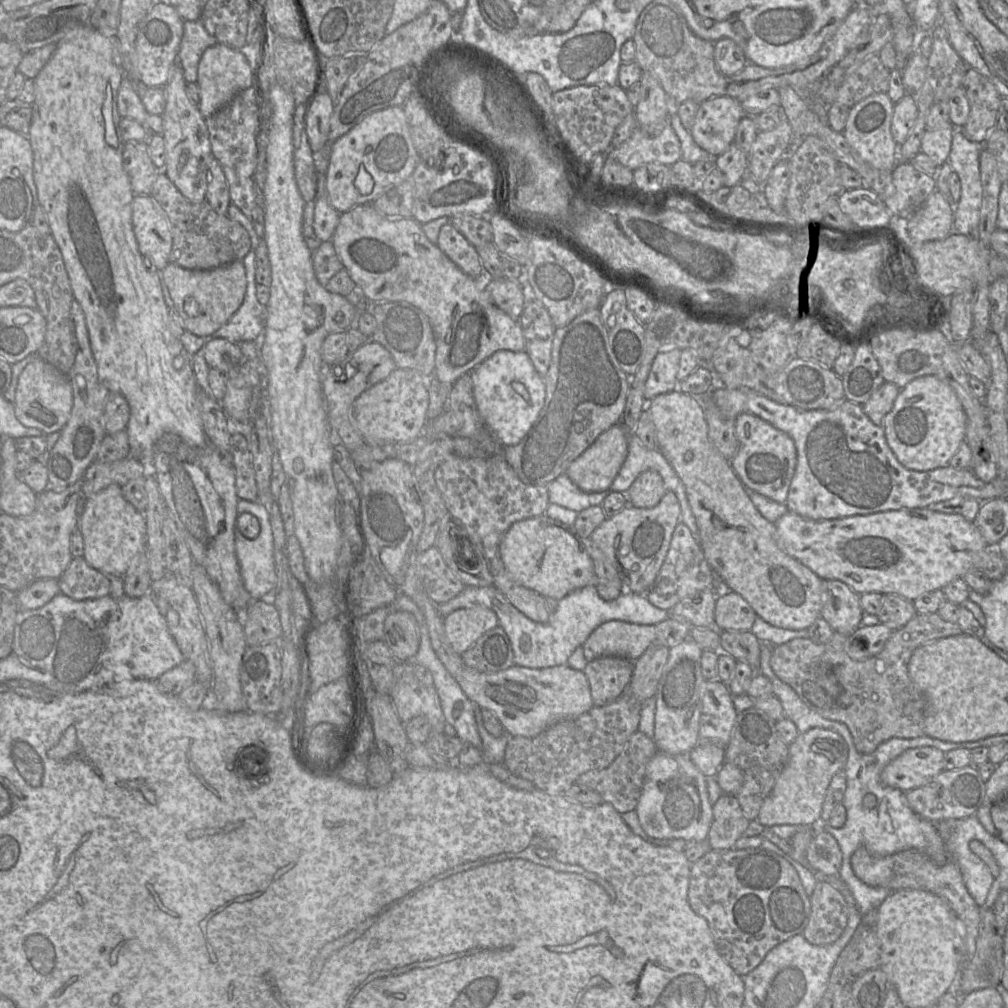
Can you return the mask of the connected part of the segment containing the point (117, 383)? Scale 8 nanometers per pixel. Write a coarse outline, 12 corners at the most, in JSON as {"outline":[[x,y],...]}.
{"outline":[[116,36],[33,79],[38,203],[130,456],[205,447],[123,168]]}

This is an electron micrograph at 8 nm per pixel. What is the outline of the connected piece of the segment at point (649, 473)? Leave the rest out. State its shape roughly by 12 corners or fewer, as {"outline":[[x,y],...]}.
{"outline":[[650,469],[628,489],[628,504],[653,508],[665,493],[661,475]]}

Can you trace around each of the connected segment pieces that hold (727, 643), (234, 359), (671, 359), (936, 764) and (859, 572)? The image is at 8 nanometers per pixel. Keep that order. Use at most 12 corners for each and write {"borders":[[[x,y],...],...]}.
{"borders":[[[751,631],[720,632],[720,652],[758,673],[761,642]],[[221,337],[207,339],[208,366],[224,373],[244,361],[239,344]],[[681,349],[654,358],[644,398],[677,389]],[[929,746],[907,749],[884,768],[881,782],[903,792],[945,769]],[[930,508],[812,520],[779,547],[822,580],[914,601],[975,567],[973,522]]]}

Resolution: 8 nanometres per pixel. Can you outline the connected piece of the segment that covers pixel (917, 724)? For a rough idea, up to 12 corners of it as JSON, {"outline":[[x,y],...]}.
{"outline":[[916,614],[877,655],[849,635],[772,646],[770,666],[857,751],[925,736],[909,676],[922,645],[961,633]]}

